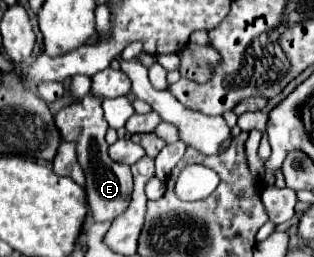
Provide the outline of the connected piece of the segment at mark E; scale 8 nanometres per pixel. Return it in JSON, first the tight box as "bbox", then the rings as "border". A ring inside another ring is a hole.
{"bbox":[53,67,133,221],"border":[[[107,67],[105,71],[99,71],[91,77],[91,91],[83,99],[73,101],[71,105],[57,111],[53,117],[63,141],[73,141],[77,145],[77,161],[81,163],[85,179],[87,179],[85,191],[87,191],[87,199],[89,199],[91,217],[95,221],[113,221],[117,215],[121,215],[127,209],[127,205],[131,201],[131,191],[133,191],[131,169],[129,169],[129,165],[111,161],[111,157],[107,153],[109,145],[105,141],[107,121],[105,121],[103,109],[101,109],[103,99],[119,97],[121,93],[127,93],[129,89],[131,89],[129,77],[123,71]]]}

